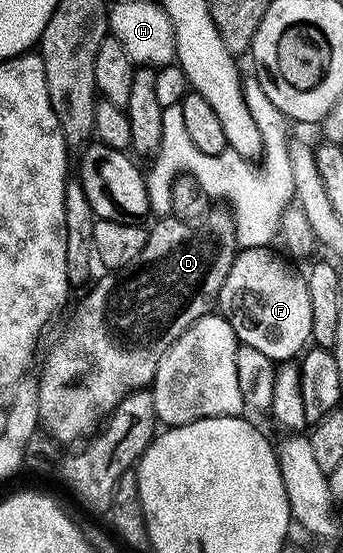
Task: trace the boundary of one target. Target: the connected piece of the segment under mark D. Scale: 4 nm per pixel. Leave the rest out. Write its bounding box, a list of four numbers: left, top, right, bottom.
[36,211,239,446]

